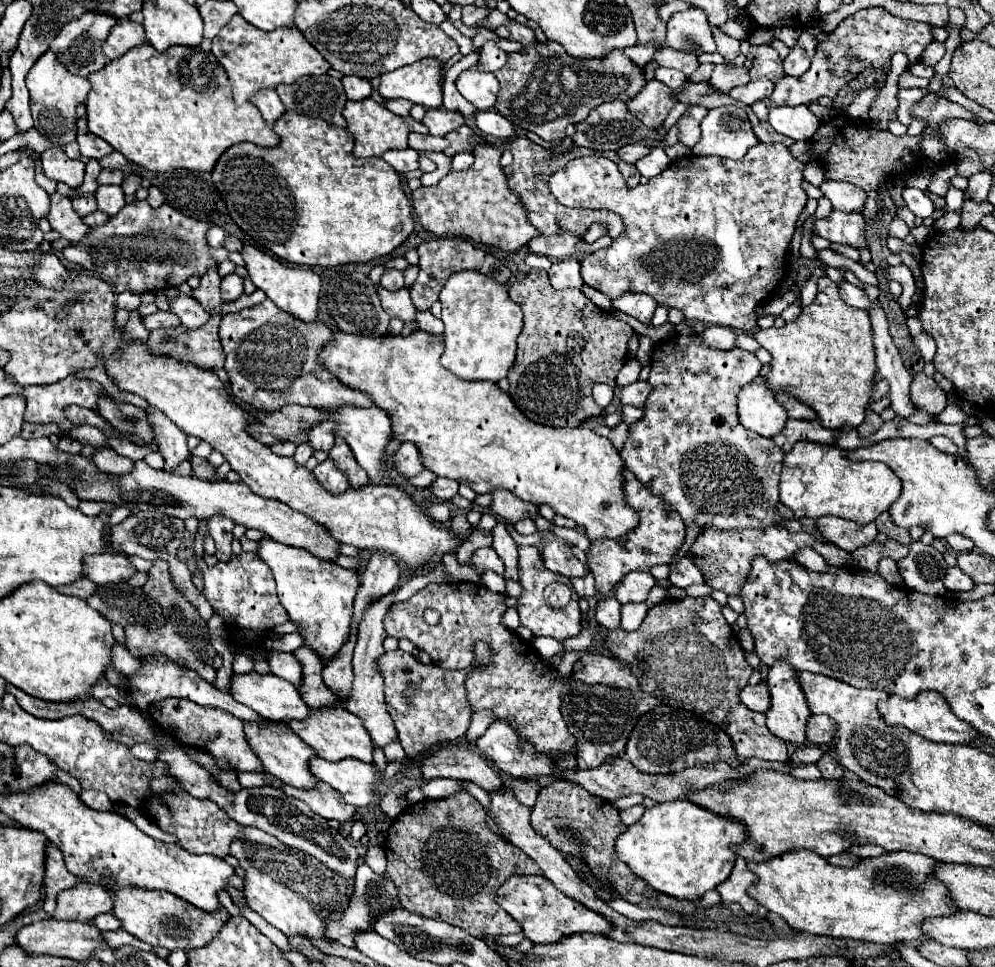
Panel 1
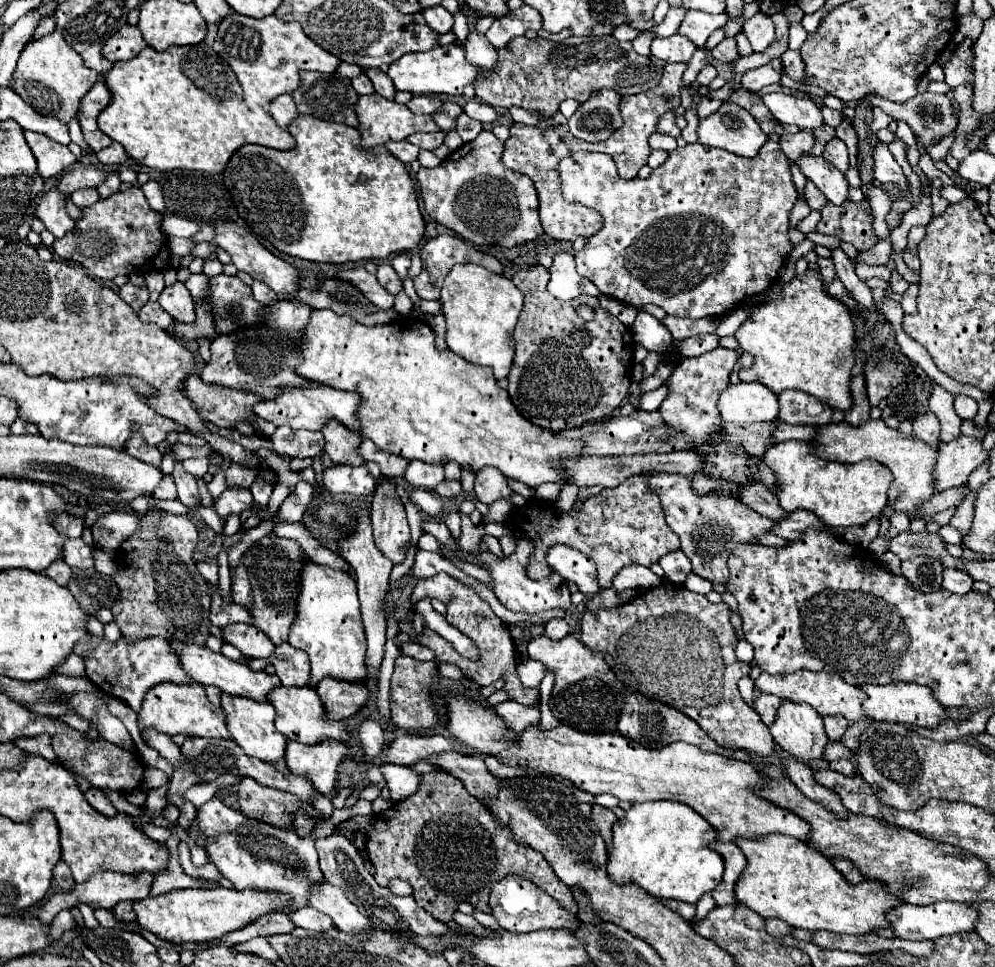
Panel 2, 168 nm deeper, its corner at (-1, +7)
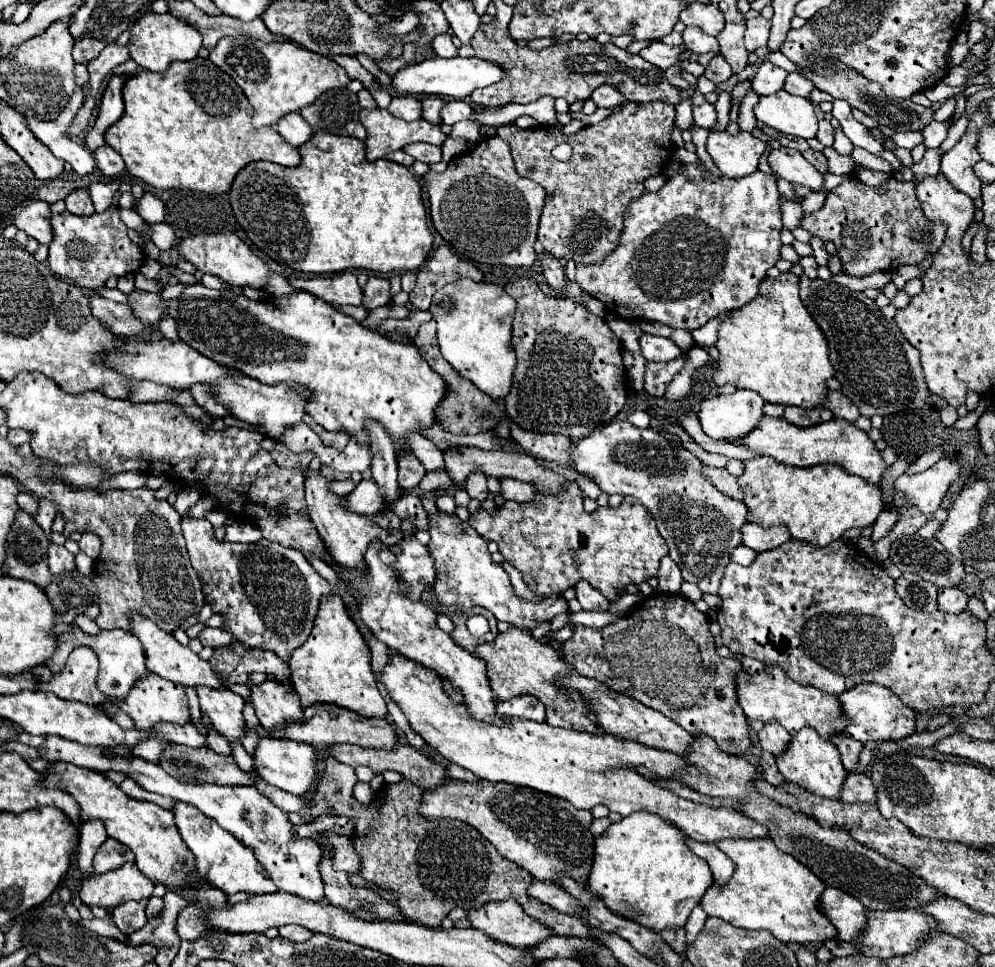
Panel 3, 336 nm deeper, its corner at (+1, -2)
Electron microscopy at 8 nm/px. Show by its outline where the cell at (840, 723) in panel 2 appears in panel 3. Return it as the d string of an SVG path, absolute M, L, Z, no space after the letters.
M836 732L830 736L830 742L840 750L840 756L842 756L842 764L846 770L854 772L856 766L858 766L858 756L860 756L860 750L864 748L864 744L860 744L858 740L852 740L850 736L844 736L842 732Z

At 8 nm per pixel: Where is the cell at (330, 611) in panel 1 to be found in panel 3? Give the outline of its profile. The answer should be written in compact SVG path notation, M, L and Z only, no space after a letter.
M338 594L326 596L326 600L320 604L310 638L300 648L296 648L296 652L292 652L288 666L290 682L294 692L300 696L302 708L322 702L352 710L364 718L388 716L386 702L370 668L370 648L364 644L362 634L350 620Z

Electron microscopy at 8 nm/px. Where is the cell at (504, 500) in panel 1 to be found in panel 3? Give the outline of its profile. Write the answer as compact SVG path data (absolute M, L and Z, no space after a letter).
M472 472L468 478L466 478L466 484L464 484L466 492L470 494L470 498L476 498L480 502L486 500L488 496L488 490L486 490L486 476L482 472Z

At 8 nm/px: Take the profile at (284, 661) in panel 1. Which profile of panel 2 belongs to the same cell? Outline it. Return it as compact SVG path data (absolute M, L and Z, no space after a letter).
M236 623L236 625L224 627L222 631L224 631L224 641L238 647L242 651L242 655L246 655L246 657L268 659L276 651L276 645L270 643L270 639L252 625Z

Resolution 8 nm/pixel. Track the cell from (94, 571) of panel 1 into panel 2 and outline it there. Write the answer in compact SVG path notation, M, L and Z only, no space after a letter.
M82 537L66 539L66 547L62 551L64 561L76 569L92 569L94 567L94 547L86 545Z

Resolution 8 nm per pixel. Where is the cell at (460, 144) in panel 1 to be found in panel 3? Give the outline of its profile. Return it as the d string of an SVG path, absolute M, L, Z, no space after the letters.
M426 96L420 100L420 104L422 104L422 118L432 124L440 124L440 108L444 106L444 100L440 96Z

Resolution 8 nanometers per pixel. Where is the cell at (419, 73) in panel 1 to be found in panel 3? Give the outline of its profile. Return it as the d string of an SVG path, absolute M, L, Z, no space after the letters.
M438 58L424 60L418 64L412 64L408 68L402 68L394 80L392 86L398 94L412 94L412 96L442 96L442 98L454 98L464 100L468 98L476 88L490 86L494 82L500 82L504 78L504 70L498 64L492 64L488 60L480 58Z

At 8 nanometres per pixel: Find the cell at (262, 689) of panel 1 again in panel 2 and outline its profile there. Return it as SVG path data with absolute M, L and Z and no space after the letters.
M172 643L174 651L178 651L178 657L182 659L182 665L186 667L188 675L200 683L200 685L216 685L228 695L238 695L238 697L248 697L260 703L268 701L268 693L282 687L278 675L268 675L266 671L254 671L250 669L248 663L236 663L224 657L222 653L214 653L208 647L198 647L198 645L184 645L184 643Z

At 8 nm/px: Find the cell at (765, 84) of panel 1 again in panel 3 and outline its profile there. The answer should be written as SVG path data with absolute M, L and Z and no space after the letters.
M766 60L766 62L762 62L762 64L758 66L756 76L754 76L754 80L752 80L752 88L754 88L754 92L760 94L760 96L778 92L778 90L782 90L786 76L788 76L786 70L778 68L778 66L774 66L772 62Z

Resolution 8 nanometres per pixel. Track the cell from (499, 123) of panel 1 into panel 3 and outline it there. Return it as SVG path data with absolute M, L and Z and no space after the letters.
M452 100L452 102L446 102L442 112L440 112L440 118L442 118L442 124L456 124L460 120L466 120L474 114L474 108L468 104L468 102L462 102L462 100Z

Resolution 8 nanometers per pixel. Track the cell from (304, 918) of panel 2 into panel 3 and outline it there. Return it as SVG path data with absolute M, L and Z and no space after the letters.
M294 924L292 926L282 926L282 928L278 928L278 932L280 932L282 938L286 938L290 942L306 942L312 936L312 932L308 932L306 928L294 926Z

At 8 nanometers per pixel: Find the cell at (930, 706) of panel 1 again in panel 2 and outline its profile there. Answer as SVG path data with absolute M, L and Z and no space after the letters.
M888 683L888 685L866 685L862 687L866 691L864 711L878 721L892 721L892 723L904 723L904 725L918 725L926 729L934 729L940 723L948 719L944 705L940 705L930 687L924 685L912 685L912 683Z

